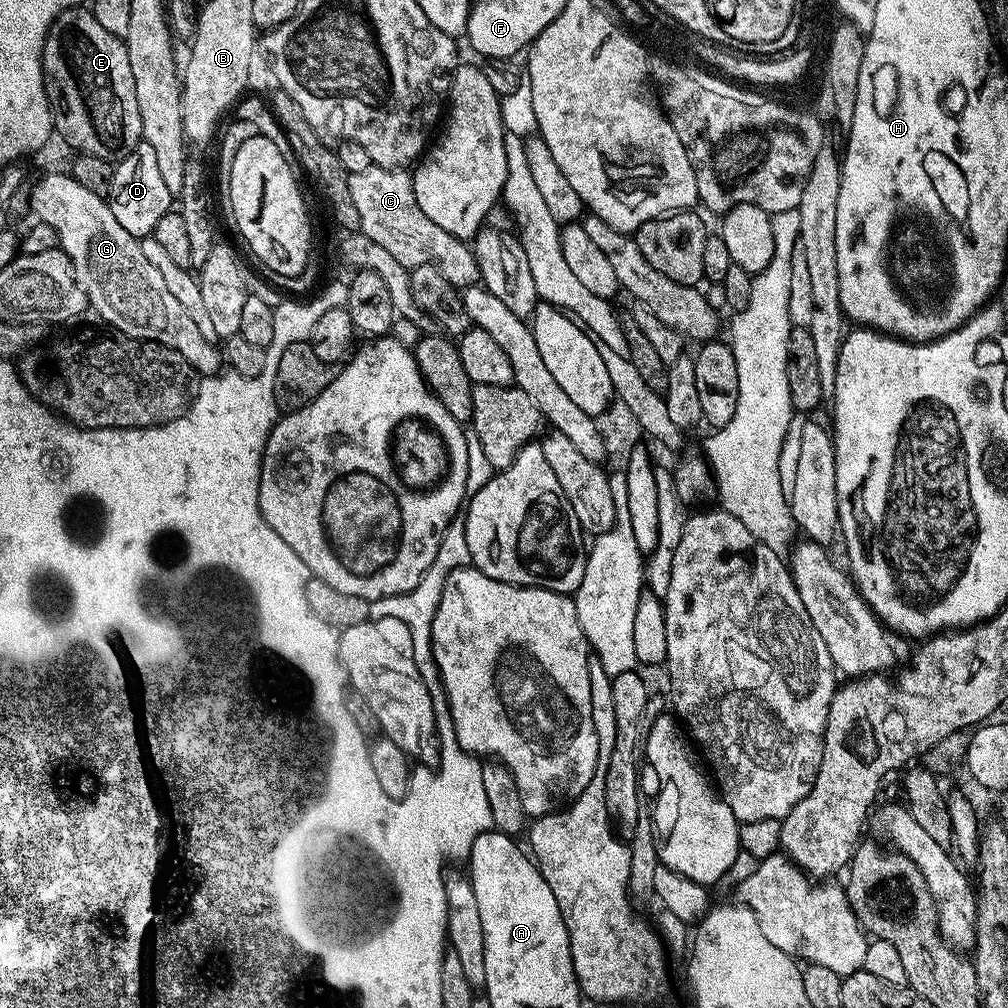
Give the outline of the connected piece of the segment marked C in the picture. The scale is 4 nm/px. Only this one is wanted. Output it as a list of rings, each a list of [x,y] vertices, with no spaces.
[[[373,166],[361,173],[348,173],[348,185],[350,186],[350,198],[354,198],[354,207],[358,210],[359,231],[378,246],[382,246],[382,250],[394,254],[394,258],[398,258],[398,262],[402,262],[404,268],[411,270],[423,264],[434,264],[436,269],[458,290],[471,288],[479,281],[480,271],[476,265],[476,255],[473,254],[471,247],[454,234],[446,234],[446,230],[442,230],[442,226],[430,222],[430,218],[426,218],[426,214],[422,214],[422,210],[418,210],[418,202],[414,198],[412,177],[407,171],[399,168]]]

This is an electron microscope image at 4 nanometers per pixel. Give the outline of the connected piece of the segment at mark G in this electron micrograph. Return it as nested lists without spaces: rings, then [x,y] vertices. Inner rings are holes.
[[[54,173],[45,175],[42,180],[30,189],[30,212],[37,221],[43,221],[46,225],[54,228],[57,235],[57,245],[60,251],[68,256],[72,264],[72,276],[76,285],[82,289],[88,299],[88,307],[94,313],[97,312],[106,323],[109,329],[115,330],[121,336],[129,336],[135,340],[153,340],[162,346],[170,346],[170,350],[178,350],[186,362],[197,373],[216,374],[221,371],[222,352],[213,341],[202,338],[198,326],[194,326],[194,318],[186,314],[182,302],[166,290],[166,282],[162,282],[162,274],[142,254],[140,240],[122,228],[121,223],[114,218],[109,201],[98,194],[90,194],[86,186],[74,182],[71,174]]]

